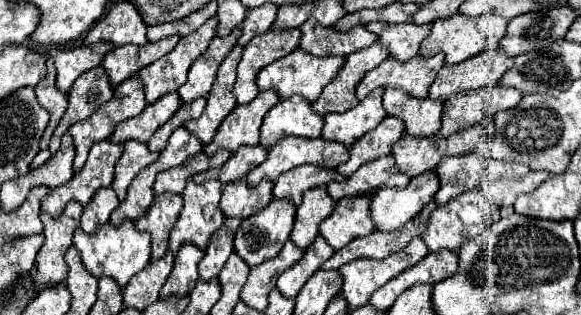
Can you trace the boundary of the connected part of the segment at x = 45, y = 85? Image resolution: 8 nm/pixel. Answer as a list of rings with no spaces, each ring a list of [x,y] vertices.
[[[47,58],[47,76],[37,84],[35,94],[37,94],[39,104],[51,114],[51,120],[49,120],[49,124],[41,136],[41,142],[39,142],[39,150],[45,150],[51,134],[55,132],[55,128],[57,128],[65,108],[67,108],[67,96],[63,92],[57,92],[57,88],[55,88],[55,68],[53,68],[51,58]]]

